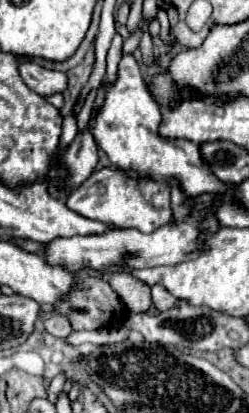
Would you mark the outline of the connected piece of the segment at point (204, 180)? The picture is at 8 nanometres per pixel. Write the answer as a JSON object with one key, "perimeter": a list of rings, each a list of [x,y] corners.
{"perimeter":[[[123,55],[117,69],[117,79],[113,83],[105,81],[103,105],[91,113],[89,129],[97,145],[107,153],[111,163],[123,171],[135,171],[139,175],[153,177],[177,177],[181,181],[183,193],[187,197],[197,197],[201,193],[223,193],[231,185],[221,183],[205,165],[199,155],[199,145],[185,139],[165,139],[157,133],[161,123],[161,113],[153,97],[149,95],[145,81],[139,73],[139,65],[133,55]]]}

